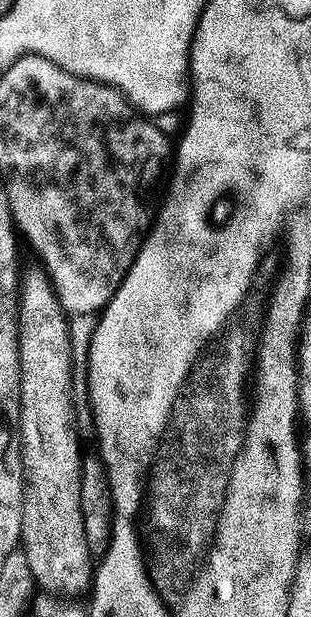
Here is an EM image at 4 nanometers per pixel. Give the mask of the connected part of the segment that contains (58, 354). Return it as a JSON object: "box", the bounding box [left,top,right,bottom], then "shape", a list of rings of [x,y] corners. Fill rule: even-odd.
{"box":[16,265,94,600],"shape":[[[43,265],[23,267],[18,278],[18,309],[16,312],[16,343],[20,353],[20,424],[18,437],[20,440],[20,463],[24,469],[24,507],[22,508],[22,524],[20,525],[19,545],[26,556],[26,564],[30,564],[33,583],[40,586],[48,594],[61,594],[61,599],[72,600],[75,594],[80,594],[89,589],[94,581],[94,559],[88,551],[86,536],[82,528],[82,508],[80,507],[80,475],[82,473],[82,457],[80,458],[80,445],[82,439],[76,432],[76,407],[72,400],[72,332],[70,318],[62,308],[62,304],[56,295],[56,289],[52,287],[52,281],[48,279],[48,272]]]}

